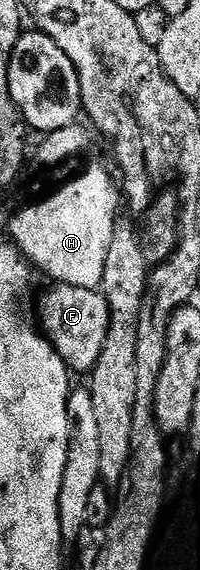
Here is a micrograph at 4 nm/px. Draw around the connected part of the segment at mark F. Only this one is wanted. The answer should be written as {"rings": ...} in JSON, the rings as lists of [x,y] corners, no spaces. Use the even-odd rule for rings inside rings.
{"rings":[[[58,283],[50,287],[52,289],[39,301],[38,324],[72,374],[90,374],[101,359],[101,347],[105,347],[105,335],[111,322],[107,294],[99,289]]]}

